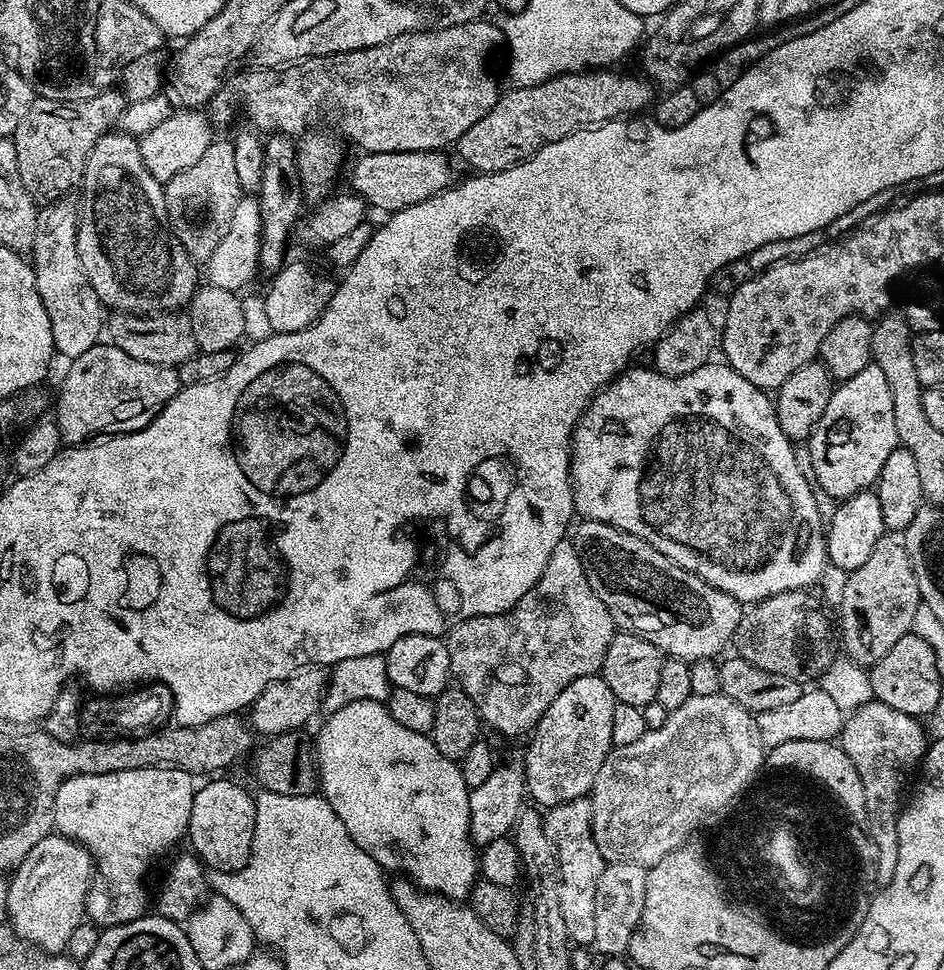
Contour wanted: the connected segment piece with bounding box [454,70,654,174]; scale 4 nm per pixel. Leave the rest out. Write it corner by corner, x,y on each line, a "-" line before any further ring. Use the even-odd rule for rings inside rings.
620,70
567,72
538,86
509,87
496,99
496,105
462,134
454,151
477,173
501,172
521,164
542,150
542,146
558,142
558,138
566,138
579,128
591,128
607,120
643,113
640,111
653,103
653,85
639,75
623,76
616,71

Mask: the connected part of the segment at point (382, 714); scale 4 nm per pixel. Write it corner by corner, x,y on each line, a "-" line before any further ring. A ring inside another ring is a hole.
379,700
350,702
350,706
327,713
326,719
320,733
314,736
318,788
334,814
342,818
350,838
385,873
399,874
429,894
463,901
478,879
478,848
468,832
470,790
462,782
459,763
438,754
431,735
406,730
390,714
387,703

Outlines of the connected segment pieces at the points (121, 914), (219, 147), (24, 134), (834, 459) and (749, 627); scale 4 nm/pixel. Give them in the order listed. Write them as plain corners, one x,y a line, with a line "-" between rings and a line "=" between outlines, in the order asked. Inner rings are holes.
143,768
142,770
118,770
110,774
90,774
89,776
71,776
58,786
58,794
54,798
54,810
52,811
52,823
55,831
66,839
74,840
82,847
87,848
95,863
95,871
104,881
93,883
92,889
88,892
88,897
84,903
84,910
87,919
97,926
111,926
114,924
125,924
131,920
138,919
139,916
145,915
144,908
150,904
150,894
148,898
148,888
144,885
144,875
152,868
152,863
159,856
164,856
172,847
175,846
176,840
184,840
188,831
190,822
190,810
194,806
197,785
194,783
194,777
188,772
183,772
177,768
=
213,139
211,146
194,162
194,166
174,174
164,185
164,201
172,233
180,239
186,254
197,262
206,262
214,254
214,246
222,242
222,234
230,230
230,217
242,195
234,167
234,146
231,139
=
109,90
98,94
94,98
86,98
85,100
46,100
43,98
33,99
30,110
26,110
26,118
22,118
22,122
18,122
18,130
14,137
14,143
16,146
16,153
18,154
18,174
22,178
22,182
26,186
26,190
32,195
32,199
37,202
51,202
58,200
69,195
68,192
72,187
79,185
84,178
84,167
86,166
86,158
90,154
90,150
98,142
98,138
103,136
105,132
109,131
119,121
120,115
124,113
126,107
126,101
124,99
124,93
120,90
=
869,362
854,378
833,387
830,402
826,402
822,418
818,418
806,441
815,487
833,496
836,502
867,492
875,485
886,458
890,458
897,446
898,430
894,430
894,398
890,398
890,384
881,368
=
804,590
783,592
751,605
736,627
735,655
758,666
758,670
770,670
770,674
782,674
799,681
803,681
804,676
815,677
823,672
834,657
828,641
834,636
834,624
828,621
819,602
808,595
812,594

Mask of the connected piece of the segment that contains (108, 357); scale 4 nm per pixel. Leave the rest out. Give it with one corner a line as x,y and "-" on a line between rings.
98,342
90,350
86,350
86,354
71,357
69,364
72,365
60,384
54,413
61,441
68,446
83,444
101,434
142,430
180,393
182,387
175,368
158,366
154,362
138,362
138,358
130,358
126,350
118,350
118,346
111,342

